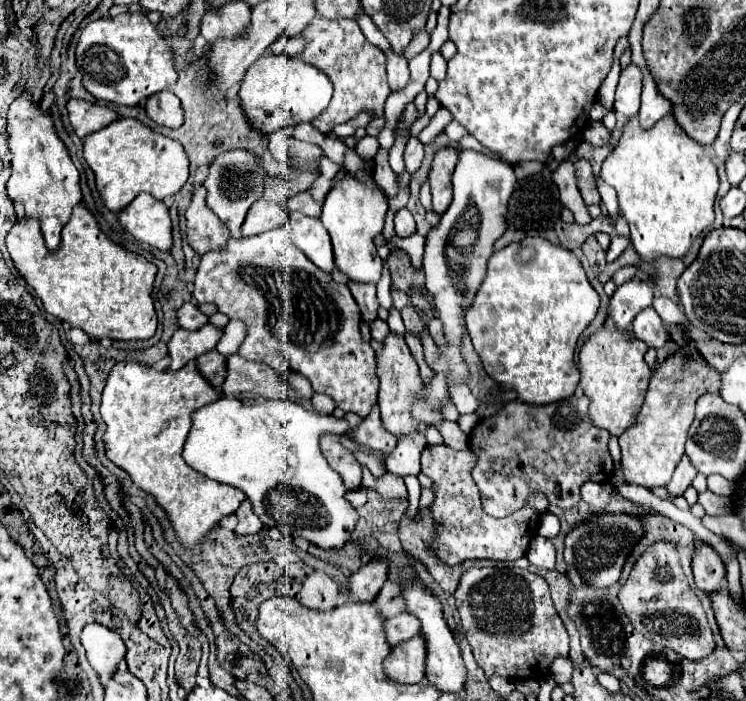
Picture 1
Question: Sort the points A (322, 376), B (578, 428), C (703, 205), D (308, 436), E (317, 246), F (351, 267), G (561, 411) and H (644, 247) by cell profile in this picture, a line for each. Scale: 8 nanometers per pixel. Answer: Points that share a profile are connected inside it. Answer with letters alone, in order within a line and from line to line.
A
B G
C H
D
E
F

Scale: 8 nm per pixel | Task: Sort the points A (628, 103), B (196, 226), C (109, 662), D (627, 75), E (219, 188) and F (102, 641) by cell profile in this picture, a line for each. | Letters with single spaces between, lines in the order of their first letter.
A D
B
C F
E

